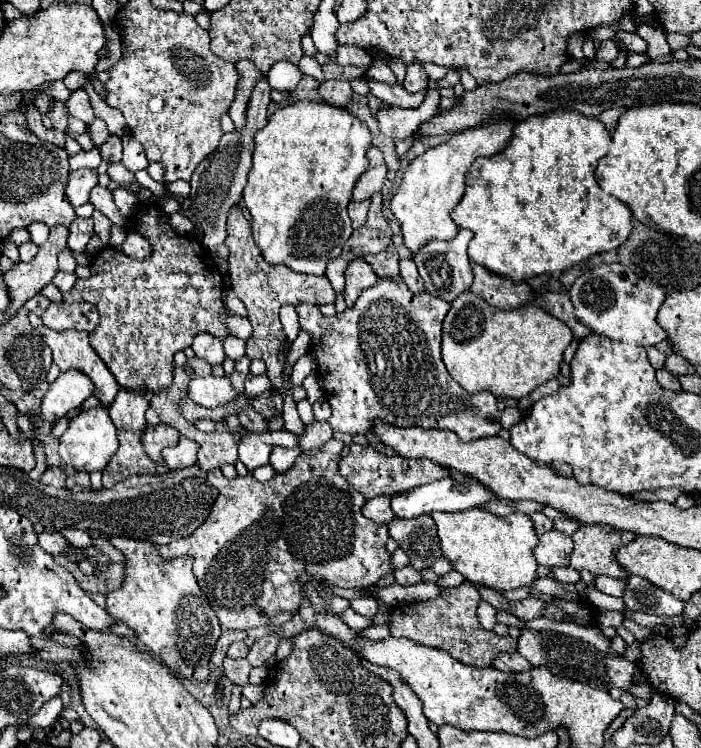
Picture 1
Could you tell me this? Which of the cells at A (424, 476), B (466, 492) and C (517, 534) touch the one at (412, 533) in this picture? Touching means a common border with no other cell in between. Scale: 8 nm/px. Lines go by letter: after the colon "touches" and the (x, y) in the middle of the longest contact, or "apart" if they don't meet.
A: apart
B: touches (411, 518)
C: touches (439, 543)

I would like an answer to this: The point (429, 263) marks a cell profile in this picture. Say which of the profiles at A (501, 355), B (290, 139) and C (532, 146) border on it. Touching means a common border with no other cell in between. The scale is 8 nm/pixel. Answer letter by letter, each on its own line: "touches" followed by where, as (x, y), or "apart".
A: touches (459, 295)
B: apart
C: touches (469, 243)

